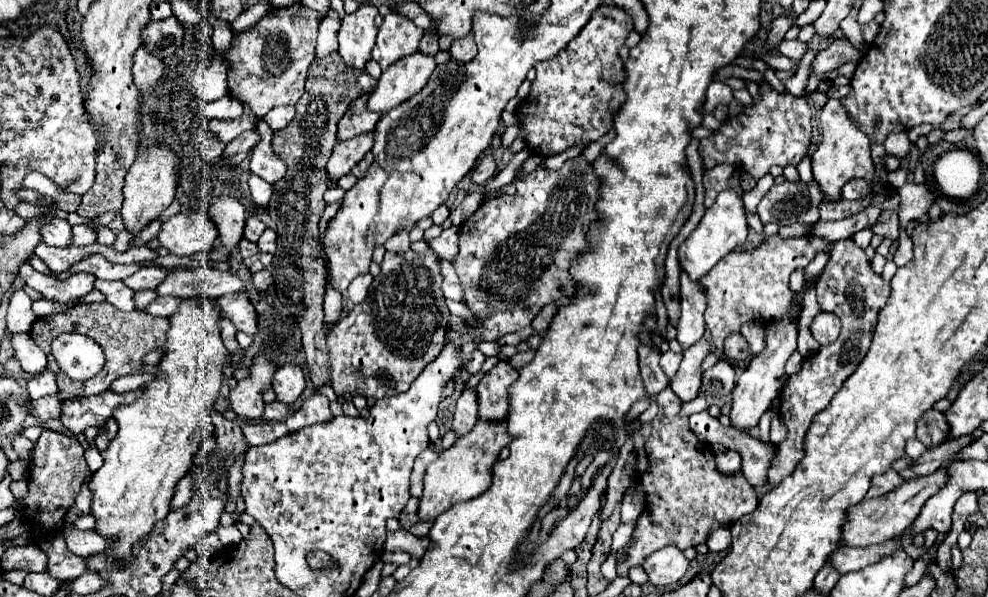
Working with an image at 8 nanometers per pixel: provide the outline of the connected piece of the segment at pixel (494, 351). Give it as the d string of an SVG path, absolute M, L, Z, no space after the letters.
M477 341L477 349L487 355L487 357L497 357L499 361L509 361L507 355L501 353L500 345L497 343L485 343L485 341Z

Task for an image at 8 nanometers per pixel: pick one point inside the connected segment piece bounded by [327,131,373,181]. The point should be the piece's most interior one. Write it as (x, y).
(346, 154)

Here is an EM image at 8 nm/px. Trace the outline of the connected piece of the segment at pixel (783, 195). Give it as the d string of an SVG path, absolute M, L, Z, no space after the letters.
M815 181L773 185L769 193L757 205L757 215L763 223L791 225L791 223L815 223L819 221L821 191Z

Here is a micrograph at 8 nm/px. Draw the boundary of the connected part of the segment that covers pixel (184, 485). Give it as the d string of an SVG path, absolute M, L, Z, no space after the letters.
M187 473L175 487L175 497L171 501L171 509L179 509L183 505L187 505L191 501L191 495L193 495L193 481L195 477L191 473Z

